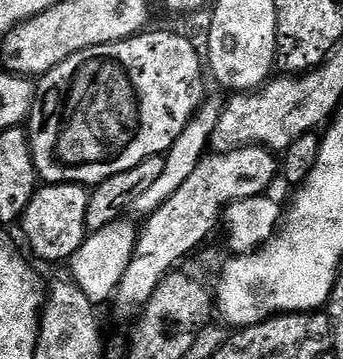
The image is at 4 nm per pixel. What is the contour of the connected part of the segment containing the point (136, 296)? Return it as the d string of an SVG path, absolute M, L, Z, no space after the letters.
M238 147L236 151L225 151L222 153L211 153L200 160L196 169L190 174L189 179L160 208L157 208L151 215L146 216L147 223L138 232L135 241L135 252L129 261L129 269L125 269L125 277L121 277L119 289L113 296L113 303L119 306L119 311L123 315L140 314L141 308L153 297L157 285L168 275L180 266L207 238L211 235L211 230L221 223L223 209L228 207L233 201L241 201L249 197L266 195L272 189L271 182L275 175L280 174L281 167L276 156L268 151L266 147Z

